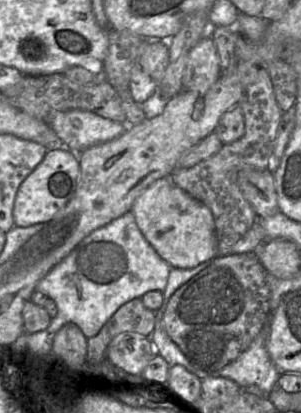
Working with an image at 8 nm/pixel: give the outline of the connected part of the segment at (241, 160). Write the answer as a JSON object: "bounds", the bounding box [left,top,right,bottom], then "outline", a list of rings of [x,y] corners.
{"bounds":[170,68,282,256],"outline":[[[255,68],[253,79],[246,87],[238,105],[242,109],[245,121],[243,136],[234,142],[223,144],[217,153],[198,164],[189,168],[176,168],[170,175],[175,185],[211,210],[218,256],[231,254],[233,247],[251,229],[257,218],[239,188],[238,172],[244,167],[267,169],[277,138],[282,111],[276,102],[272,82],[265,68]]]}

